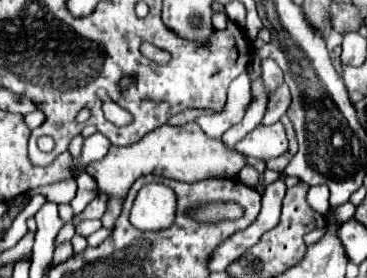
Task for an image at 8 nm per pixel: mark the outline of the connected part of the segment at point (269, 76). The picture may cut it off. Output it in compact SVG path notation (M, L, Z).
M263 59L261 67L263 67L263 77L261 79L263 79L265 91L267 91L267 95L271 95L283 83L283 71L271 59Z

